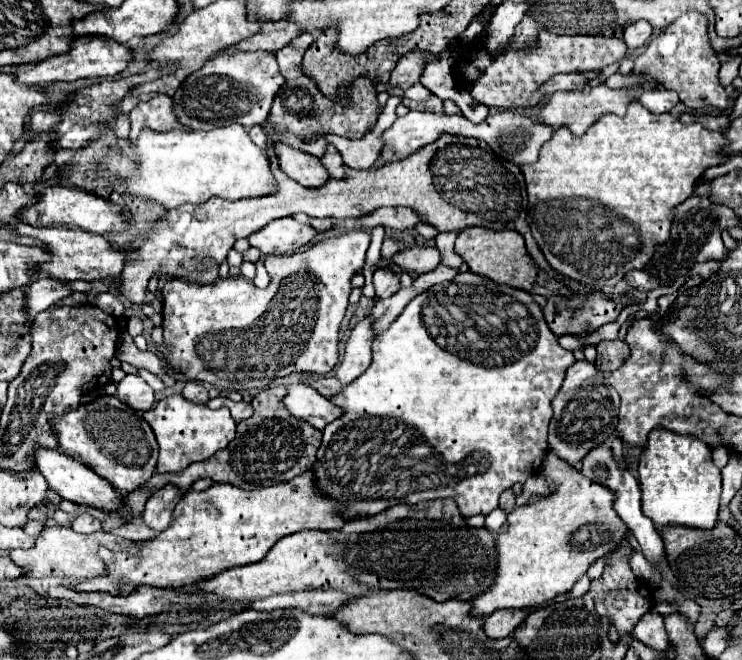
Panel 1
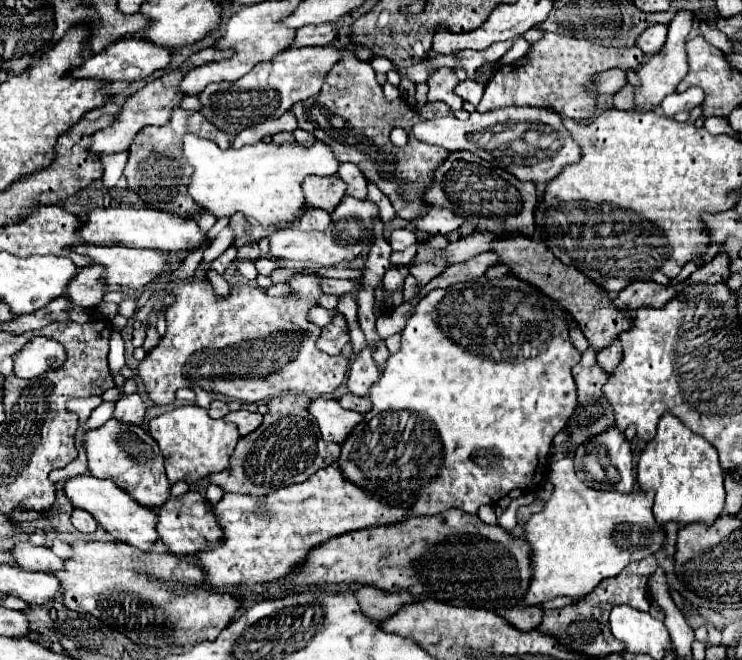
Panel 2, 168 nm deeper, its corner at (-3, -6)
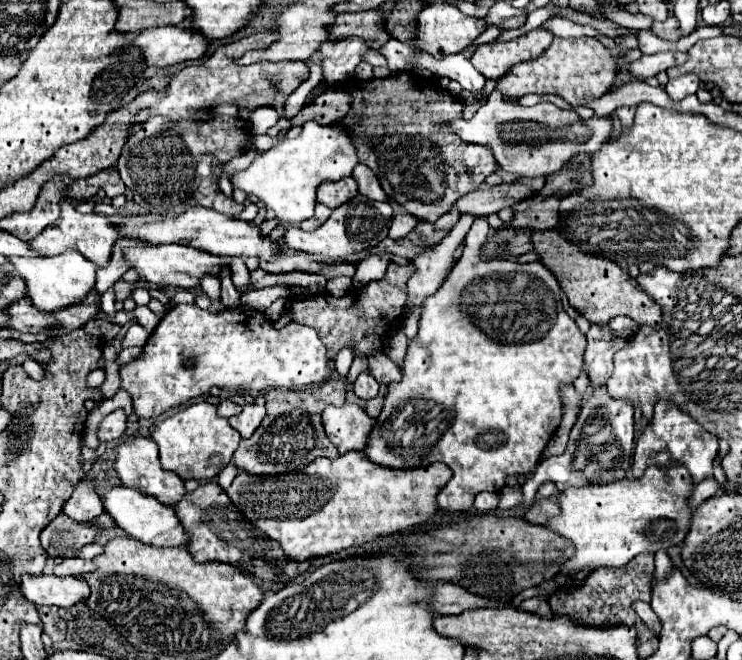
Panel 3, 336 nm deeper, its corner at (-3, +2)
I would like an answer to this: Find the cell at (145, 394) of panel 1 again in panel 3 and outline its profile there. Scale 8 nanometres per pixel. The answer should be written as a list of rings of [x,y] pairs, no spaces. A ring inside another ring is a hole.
[[[115,409],[113,413],[109,413],[101,425],[99,425],[99,431],[97,431],[97,437],[105,443],[113,441],[113,439],[119,439],[127,429],[127,413],[123,409]]]

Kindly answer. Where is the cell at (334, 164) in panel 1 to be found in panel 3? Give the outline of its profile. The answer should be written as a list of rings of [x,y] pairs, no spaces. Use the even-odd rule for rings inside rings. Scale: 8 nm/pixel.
[[[359,163],[359,165],[353,169],[353,179],[357,181],[361,195],[371,197],[371,199],[375,199],[375,201],[385,201],[385,199],[387,199],[387,195],[383,193],[383,189],[381,189],[377,177],[371,173],[371,169],[369,169],[367,165],[361,165],[361,163]]]

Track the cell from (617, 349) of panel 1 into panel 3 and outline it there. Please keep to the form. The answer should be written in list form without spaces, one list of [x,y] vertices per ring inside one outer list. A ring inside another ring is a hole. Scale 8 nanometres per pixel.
[[[615,317],[615,319],[609,321],[609,327],[611,327],[611,331],[613,331],[617,337],[627,339],[627,337],[631,337],[631,335],[635,333],[635,329],[637,329],[639,325],[637,325],[633,319],[629,319],[629,317]]]

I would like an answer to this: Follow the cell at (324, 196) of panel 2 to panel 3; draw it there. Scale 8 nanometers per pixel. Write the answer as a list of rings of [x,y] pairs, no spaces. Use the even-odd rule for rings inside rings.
[[[343,177],[339,181],[323,181],[323,185],[317,187],[317,201],[335,209],[357,195],[357,183],[353,183],[353,177]]]

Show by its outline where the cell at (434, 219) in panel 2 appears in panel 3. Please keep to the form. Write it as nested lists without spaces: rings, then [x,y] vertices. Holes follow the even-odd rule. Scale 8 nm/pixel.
[[[501,183],[495,187],[483,185],[477,191],[471,191],[463,197],[459,197],[453,207],[459,209],[459,213],[471,213],[473,217],[481,217],[481,215],[489,215],[489,213],[497,213],[503,207],[511,207],[513,203],[523,201],[523,187],[521,185],[509,185],[509,183]]]

